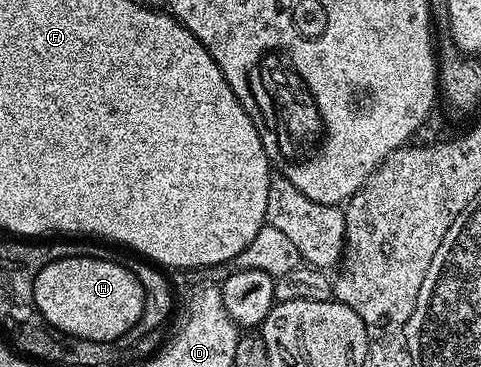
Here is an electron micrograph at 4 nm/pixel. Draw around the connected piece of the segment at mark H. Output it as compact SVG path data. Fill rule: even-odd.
M53 257L37 272L32 285L36 307L61 334L84 338L87 342L115 343L123 338L142 316L144 289L127 265L108 258Z

